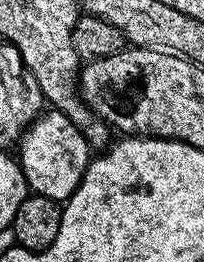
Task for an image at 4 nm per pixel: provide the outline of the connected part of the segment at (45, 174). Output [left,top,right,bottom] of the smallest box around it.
[16,108,92,203]

